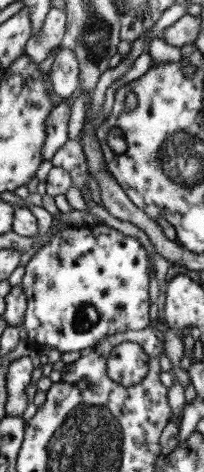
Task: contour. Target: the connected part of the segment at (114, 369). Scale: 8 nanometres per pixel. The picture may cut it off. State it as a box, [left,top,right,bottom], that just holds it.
[105,342,147,387]

